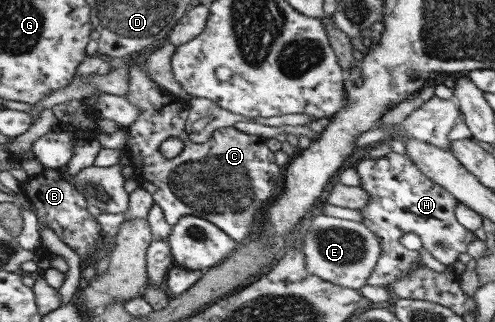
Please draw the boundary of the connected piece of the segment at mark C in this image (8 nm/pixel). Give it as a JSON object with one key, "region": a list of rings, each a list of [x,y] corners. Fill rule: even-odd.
{"region":[[[143,62],[133,63],[128,67],[128,95],[126,99],[140,109],[140,116],[133,125],[128,126],[130,138],[126,145],[130,165],[134,169],[134,178],[138,186],[151,194],[153,201],[163,208],[166,220],[174,226],[184,215],[201,216],[222,228],[233,239],[243,241],[255,229],[260,221],[261,209],[285,193],[285,166],[275,163],[275,153],[266,144],[266,139],[257,135],[243,133],[235,127],[221,128],[215,131],[207,143],[197,144],[186,135],[186,123],[190,117],[188,107],[182,105],[183,99],[161,86],[152,78],[148,67]],[[170,137],[183,140],[183,151],[169,159],[163,151],[163,145]]]}

